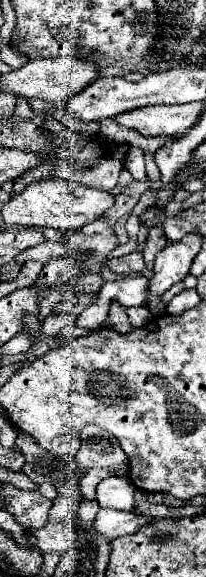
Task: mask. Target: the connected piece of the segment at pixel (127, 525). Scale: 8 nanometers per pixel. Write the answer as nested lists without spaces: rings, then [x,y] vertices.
[[[100,509],[94,519],[94,529],[104,535],[108,541],[130,535],[138,531],[138,527],[146,525],[150,519],[134,515],[130,511],[116,511],[116,509]]]

